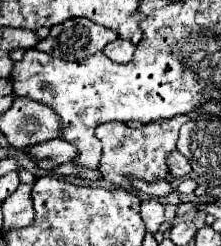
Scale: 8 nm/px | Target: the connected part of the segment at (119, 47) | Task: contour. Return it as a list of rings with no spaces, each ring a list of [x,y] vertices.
[[[119,38],[119,40],[115,40],[113,44],[107,44],[103,52],[105,52],[105,56],[111,58],[113,62],[127,64],[127,62],[133,58],[133,50],[135,50],[135,46],[133,46],[131,42]]]

